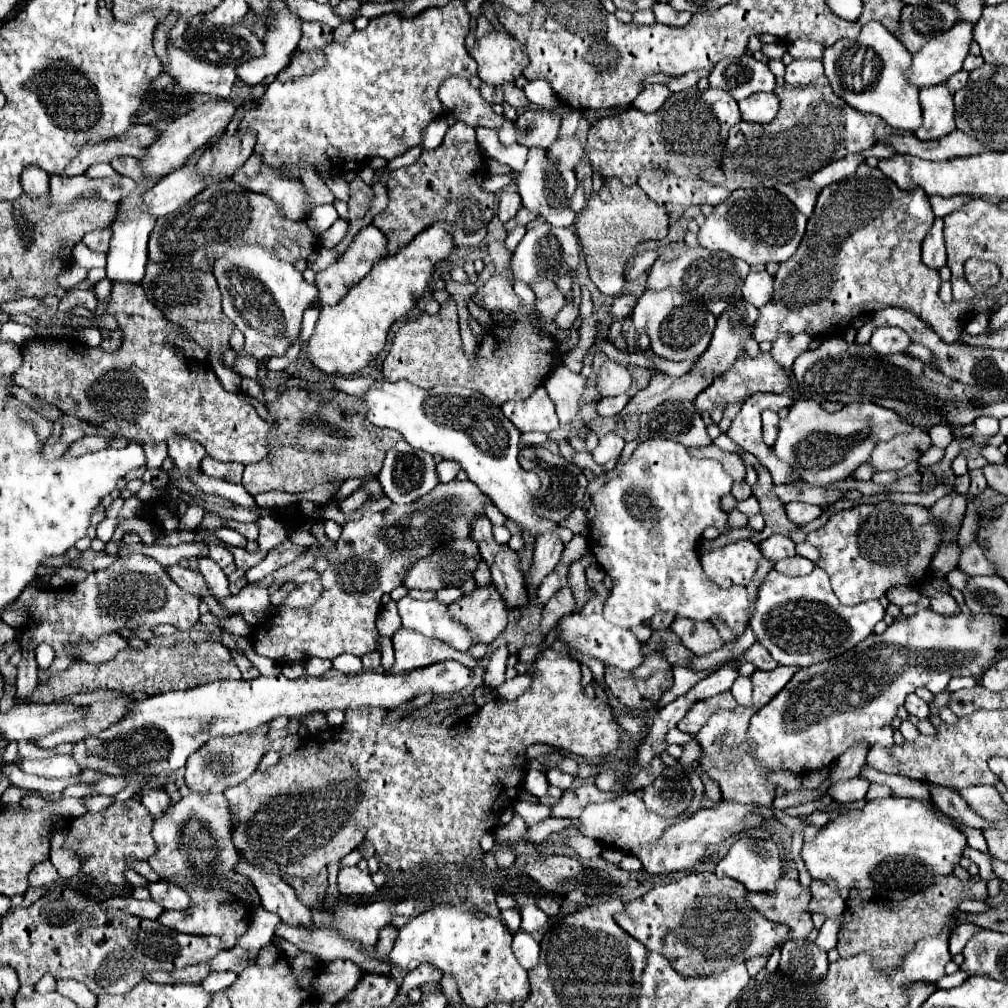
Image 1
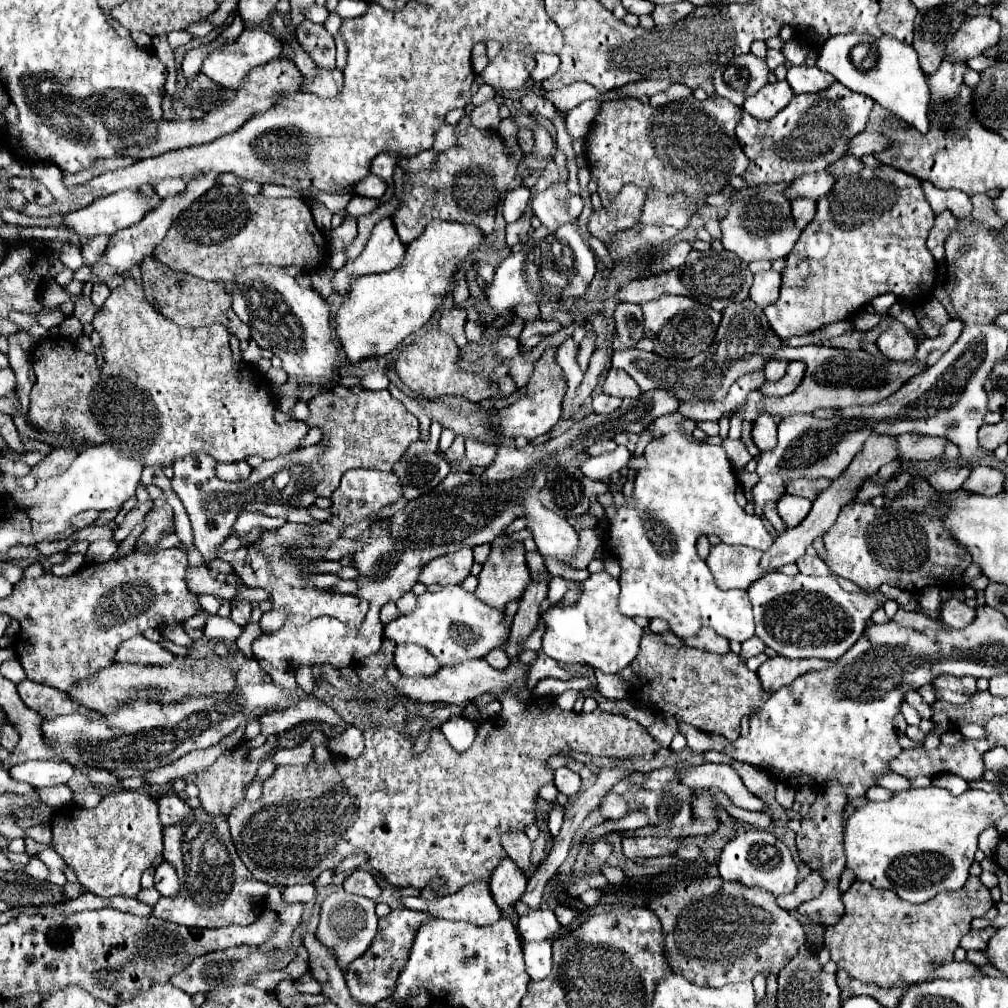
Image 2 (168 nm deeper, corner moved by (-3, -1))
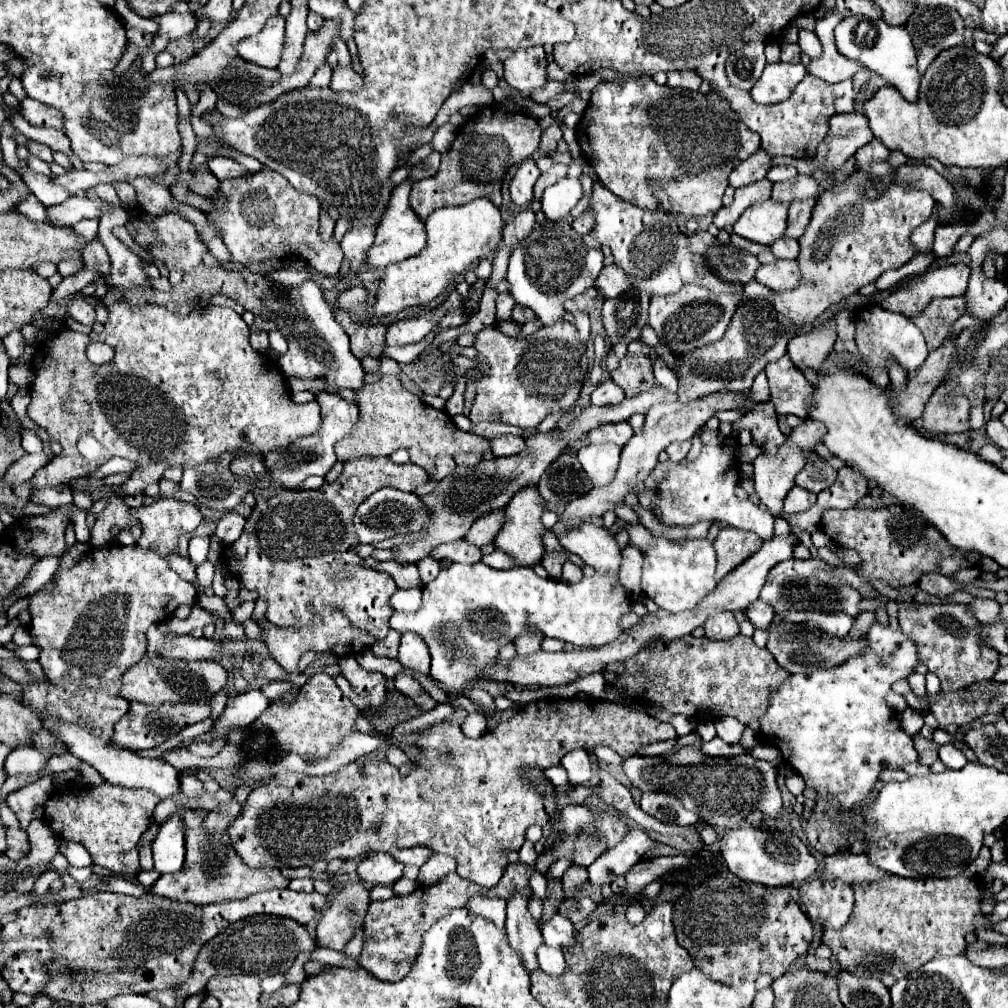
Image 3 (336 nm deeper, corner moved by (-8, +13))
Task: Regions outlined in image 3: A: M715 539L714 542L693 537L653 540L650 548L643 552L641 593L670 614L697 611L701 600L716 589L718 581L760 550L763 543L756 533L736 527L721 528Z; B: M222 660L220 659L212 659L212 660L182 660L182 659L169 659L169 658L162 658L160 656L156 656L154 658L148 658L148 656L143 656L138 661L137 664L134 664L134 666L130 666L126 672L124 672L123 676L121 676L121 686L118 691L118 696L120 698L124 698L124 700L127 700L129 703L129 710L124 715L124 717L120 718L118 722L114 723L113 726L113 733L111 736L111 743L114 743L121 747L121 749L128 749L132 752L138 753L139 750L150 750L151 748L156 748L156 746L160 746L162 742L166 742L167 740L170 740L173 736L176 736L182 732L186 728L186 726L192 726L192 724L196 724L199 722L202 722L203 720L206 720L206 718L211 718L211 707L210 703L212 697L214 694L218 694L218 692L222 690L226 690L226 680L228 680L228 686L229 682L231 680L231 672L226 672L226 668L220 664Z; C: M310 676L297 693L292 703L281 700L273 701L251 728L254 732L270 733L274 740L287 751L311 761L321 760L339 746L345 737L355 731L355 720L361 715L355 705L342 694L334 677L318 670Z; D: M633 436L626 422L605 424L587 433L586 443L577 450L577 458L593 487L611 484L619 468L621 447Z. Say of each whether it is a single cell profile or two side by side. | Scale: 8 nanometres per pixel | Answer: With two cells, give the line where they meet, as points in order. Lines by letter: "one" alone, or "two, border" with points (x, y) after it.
A: two, border (713, 542), (712, 545), (716, 555), (714, 576), (717, 581)
B: two, border (129, 703), (132, 701), (149, 704), (178, 701), (207, 703)
C: one
D: two, border (586, 442), (613, 442), (620, 447)

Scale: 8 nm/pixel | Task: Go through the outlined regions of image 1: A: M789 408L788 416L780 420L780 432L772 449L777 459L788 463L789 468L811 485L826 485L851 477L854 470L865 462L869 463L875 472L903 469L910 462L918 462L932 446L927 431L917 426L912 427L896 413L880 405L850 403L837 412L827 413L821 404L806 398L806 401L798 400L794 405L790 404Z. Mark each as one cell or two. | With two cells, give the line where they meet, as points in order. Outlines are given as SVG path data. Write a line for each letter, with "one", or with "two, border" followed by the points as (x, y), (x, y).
A: two, border (912, 427), (906, 431), (898, 432), (887, 440), (882, 440), (870, 452), (867, 461)

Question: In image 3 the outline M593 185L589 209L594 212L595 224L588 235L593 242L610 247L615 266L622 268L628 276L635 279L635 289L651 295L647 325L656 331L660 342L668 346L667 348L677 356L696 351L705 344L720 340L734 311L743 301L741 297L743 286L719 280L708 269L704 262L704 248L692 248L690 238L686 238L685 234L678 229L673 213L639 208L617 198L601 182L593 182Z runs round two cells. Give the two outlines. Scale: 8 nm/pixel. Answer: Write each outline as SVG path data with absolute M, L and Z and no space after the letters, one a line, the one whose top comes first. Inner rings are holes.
M599 181L593 182L589 209L595 217L589 236L593 242L610 247L614 264L635 279L635 289L649 295L666 296L684 284L705 286L716 293L742 295L743 286L719 280L704 262L704 248L692 248L690 238L678 229L675 215L665 210L647 210L625 202Z
M684 284L675 294L651 295L647 325L656 331L660 342L668 346L674 355L682 355L720 340L742 301L741 295L716 293L699 284Z

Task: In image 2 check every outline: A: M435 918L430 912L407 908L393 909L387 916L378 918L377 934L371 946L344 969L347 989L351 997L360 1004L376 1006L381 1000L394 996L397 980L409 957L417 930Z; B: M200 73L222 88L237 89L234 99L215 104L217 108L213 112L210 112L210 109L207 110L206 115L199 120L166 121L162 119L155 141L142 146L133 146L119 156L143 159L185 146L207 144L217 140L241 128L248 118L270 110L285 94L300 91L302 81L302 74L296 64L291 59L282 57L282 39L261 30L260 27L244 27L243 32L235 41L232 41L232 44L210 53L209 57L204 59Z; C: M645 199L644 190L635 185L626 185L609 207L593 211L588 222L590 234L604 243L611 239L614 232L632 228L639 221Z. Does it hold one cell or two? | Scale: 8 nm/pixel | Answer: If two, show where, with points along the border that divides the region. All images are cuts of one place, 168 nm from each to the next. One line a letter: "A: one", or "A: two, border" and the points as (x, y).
A: one
B: two, border (281, 57), (279, 56), (266, 63), (257, 65), (238, 89)
C: one

